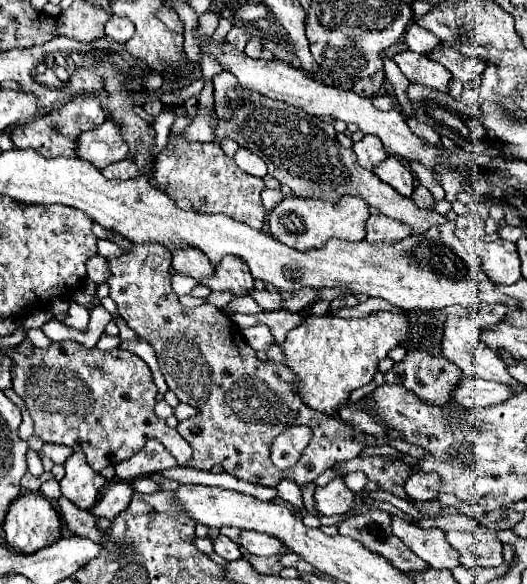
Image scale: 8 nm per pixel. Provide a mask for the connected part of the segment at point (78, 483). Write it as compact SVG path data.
M73 453L65 461L65 471L67 473L61 479L61 493L81 509L93 507L107 479L89 467L83 453Z

